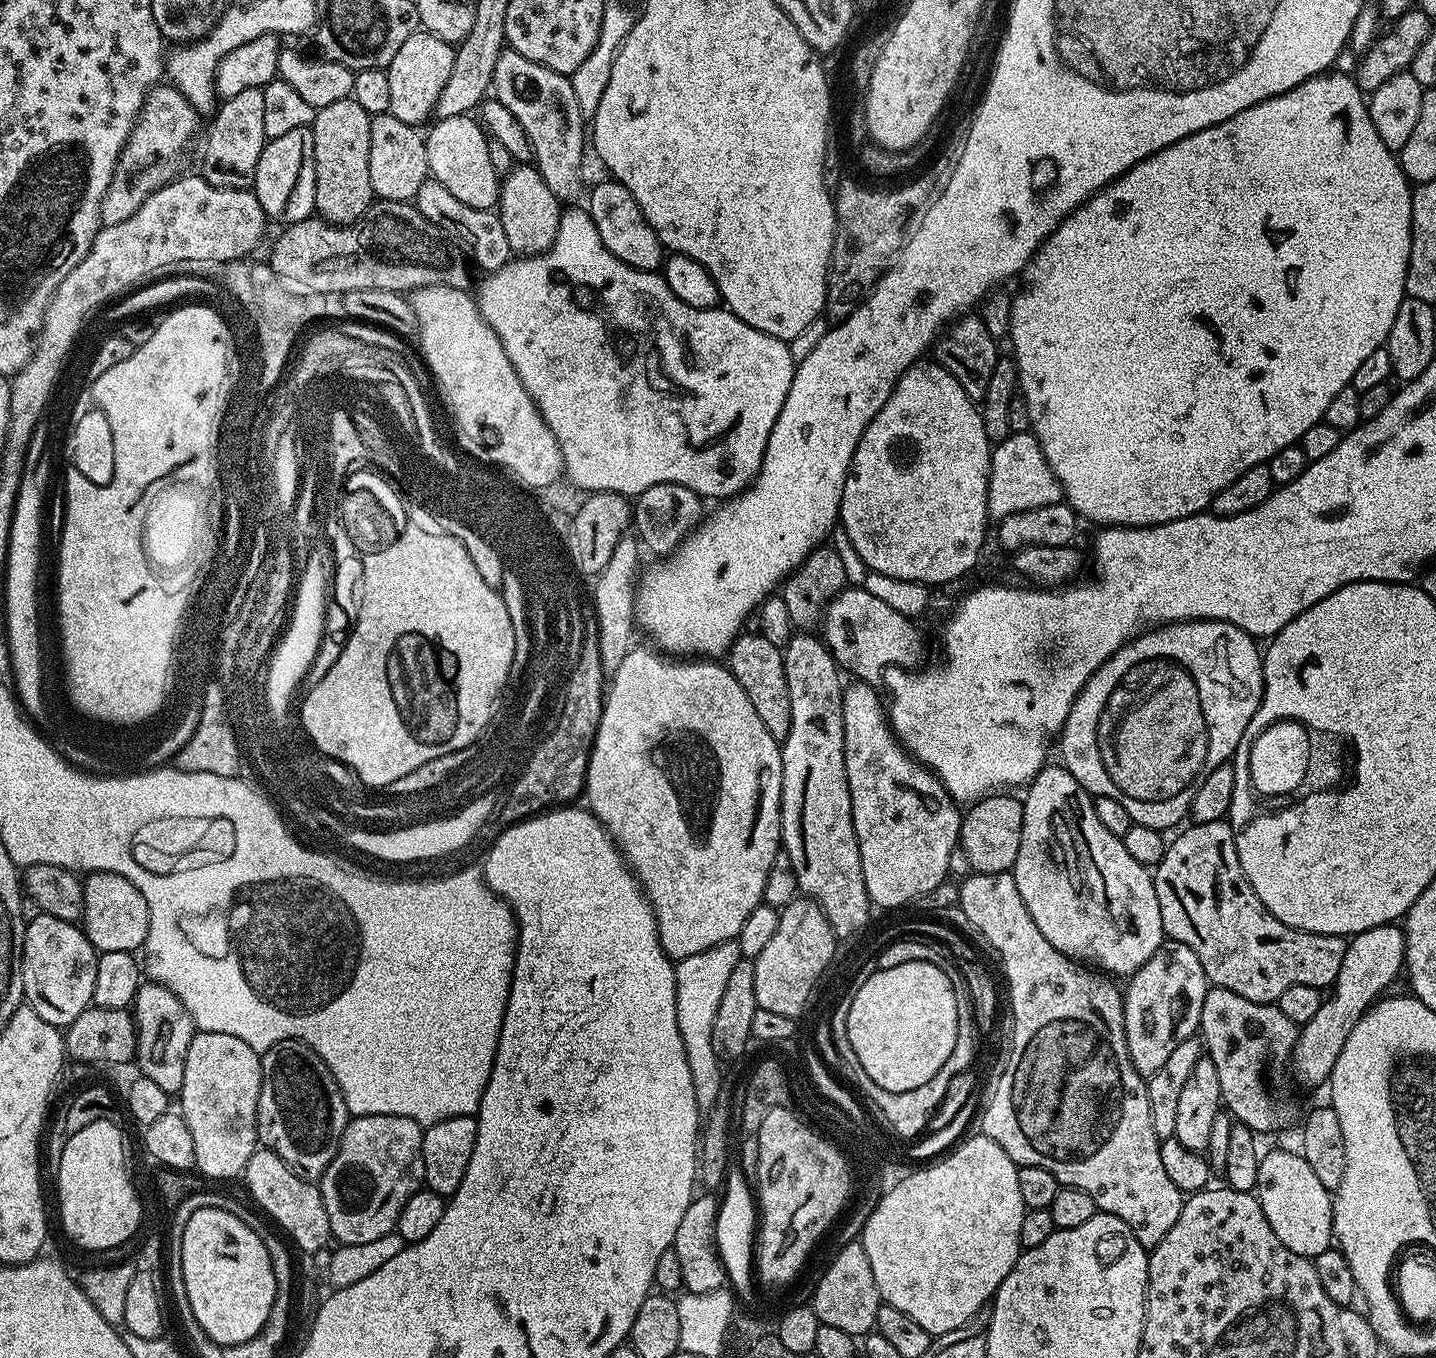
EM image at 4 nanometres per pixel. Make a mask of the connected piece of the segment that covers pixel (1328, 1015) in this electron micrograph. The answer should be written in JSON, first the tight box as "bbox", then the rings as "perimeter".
{"bbox":[1290,923,1405,1088],"perimeter":[[[1399,923],[1374,926],[1348,940],[1346,958],[1342,958],[1342,970],[1338,970],[1334,987],[1324,996],[1322,1006],[1318,1006],[1318,1014],[1302,1025],[1296,1037],[1290,1068],[1306,1087],[1312,1088],[1323,1080],[1325,1083],[1331,1077],[1350,1030],[1385,995],[1384,990],[1395,982],[1396,975],[1405,971],[1405,950],[1404,930]]]}

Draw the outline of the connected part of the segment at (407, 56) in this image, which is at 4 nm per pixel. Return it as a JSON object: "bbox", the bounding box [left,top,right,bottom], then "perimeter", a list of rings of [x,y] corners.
{"bbox":[386,30,456,126],"perimeter":[[[423,30],[410,34],[410,38],[402,42],[398,54],[394,54],[394,62],[390,62],[386,69],[390,78],[388,112],[391,116],[398,118],[398,122],[413,126],[423,125],[423,120],[436,111],[438,94],[442,94],[442,86],[446,86],[446,81],[450,78],[455,57],[456,48],[442,42],[442,38]]]}

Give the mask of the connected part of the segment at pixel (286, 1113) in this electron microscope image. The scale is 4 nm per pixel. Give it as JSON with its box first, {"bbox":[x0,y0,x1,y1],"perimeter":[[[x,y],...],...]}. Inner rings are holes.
{"bbox":[256,1040,350,1181],"perimeter":[[[279,1040],[270,1050],[262,1053],[260,1065],[262,1086],[256,1111],[257,1141],[274,1154],[278,1154],[278,1158],[286,1161],[294,1170],[294,1174],[298,1174],[304,1180],[319,1181],[326,1166],[330,1166],[334,1154],[338,1154],[342,1134],[350,1119],[346,1098],[342,1098],[342,1089],[338,1086],[334,1074],[330,1074],[323,1058],[301,1040]]]}

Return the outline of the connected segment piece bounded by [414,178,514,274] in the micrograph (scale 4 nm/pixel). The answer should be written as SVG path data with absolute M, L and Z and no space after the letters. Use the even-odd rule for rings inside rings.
M431 178L422 182L414 203L422 218L430 218L434 226L442 229L464 251L469 261L477 269L481 268L481 273L487 274L498 270L513 259L514 253L510 250L510 242L506 242L506 230L502 230L502 222L495 211L458 202L458 198L454 198L454 194L450 194L450 190L442 186L442 182Z

